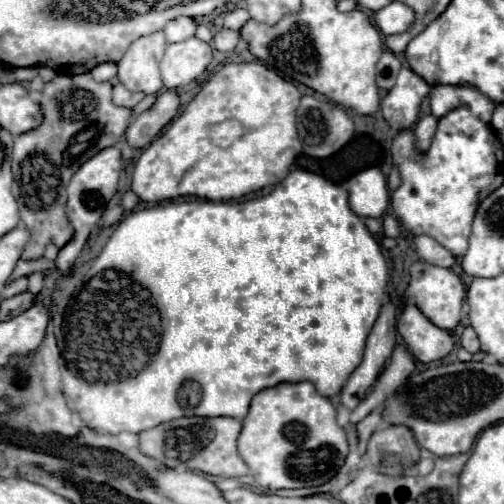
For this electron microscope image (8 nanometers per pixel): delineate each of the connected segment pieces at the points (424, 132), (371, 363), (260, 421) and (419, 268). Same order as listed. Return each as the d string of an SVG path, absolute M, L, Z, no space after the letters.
M425 115L413 125L413 131L417 135L417 147L421 151L425 151L429 147L431 137L435 135L435 129L437 129L437 119L433 115Z
M387 299L387 303L383 305L379 319L373 325L373 331L367 339L367 349L365 349L365 357L361 361L361 365L351 373L351 377L347 379L343 391L341 391L341 405L355 409L363 395L367 393L367 389L375 383L375 379L379 377L385 361L391 357L393 345L395 345L395 303L391 299Z
M309 381L301 383L279 383L277 387L269 387L259 391L251 409L243 421L243 429L239 435L239 455L251 469L259 487L277 491L277 489L299 489L299 487L317 487L333 479L333 475L343 465L349 453L349 443L345 429L337 423L337 411L329 397L323 397L315 391L315 385Z
M417 261L411 265L411 281L407 287L407 295L415 299L415 305L421 309L421 313L433 321L437 327L453 331L461 321L461 307L465 299L465 287L461 279L451 271L443 267L435 267L425 261Z

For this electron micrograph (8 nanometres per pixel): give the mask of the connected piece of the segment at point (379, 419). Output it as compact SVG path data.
M371 411L363 421L357 423L357 433L359 433L359 437L369 439L371 433L373 433L375 429L381 427L381 423L383 423L383 415L381 415L381 411Z

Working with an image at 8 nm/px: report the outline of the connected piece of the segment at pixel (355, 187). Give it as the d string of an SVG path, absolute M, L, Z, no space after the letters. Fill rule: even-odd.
M377 167L365 169L349 179L349 205L359 217L381 217L389 205L383 173Z

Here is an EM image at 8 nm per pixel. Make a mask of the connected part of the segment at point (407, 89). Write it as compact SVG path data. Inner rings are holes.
M403 67L397 77L397 83L381 101L381 111L385 121L397 131L411 127L419 117L417 113L419 113L421 99L429 91L431 85L427 85L423 77L419 77L409 67Z

